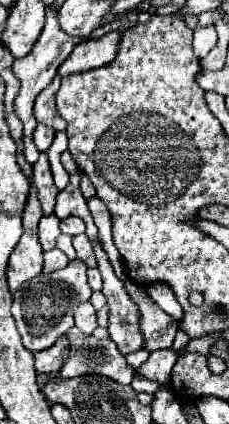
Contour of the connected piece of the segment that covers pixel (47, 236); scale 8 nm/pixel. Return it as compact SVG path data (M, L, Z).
M54 215L42 217L40 225L38 225L38 237L42 243L42 249L54 249L56 237L60 235L60 219L56 219Z

